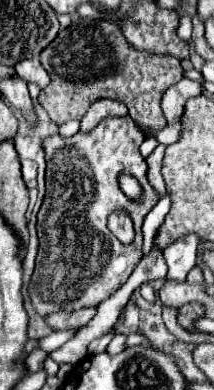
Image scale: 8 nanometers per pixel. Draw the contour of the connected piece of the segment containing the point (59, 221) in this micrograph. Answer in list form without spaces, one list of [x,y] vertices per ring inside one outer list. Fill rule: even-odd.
[[[121,116],[121,118],[105,118],[91,132],[79,132],[71,138],[63,138],[55,134],[43,142],[45,158],[47,158],[47,174],[45,174],[47,194],[37,214],[39,254],[37,254],[33,280],[29,286],[33,306],[41,316],[59,310],[73,312],[87,306],[99,306],[99,302],[103,302],[107,296],[111,296],[117,288],[121,288],[127,282],[133,268],[141,260],[143,218],[159,200],[155,190],[147,182],[147,162],[139,152],[143,140],[145,136],[141,134],[139,126],[129,116]],[[119,172],[127,172],[129,176],[135,176],[135,180],[139,180],[143,188],[143,200],[139,200],[139,204],[131,204],[131,200],[127,200],[127,196],[119,192]],[[119,208],[125,208],[135,222],[135,240],[127,246],[121,244],[115,238],[115,234],[107,228],[107,216]]]

